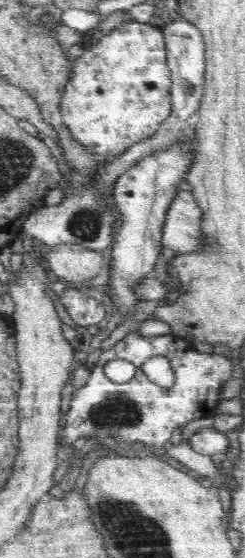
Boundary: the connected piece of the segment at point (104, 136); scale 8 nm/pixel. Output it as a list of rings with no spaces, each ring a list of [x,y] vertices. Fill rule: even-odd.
[[[135,20],[123,21],[97,45],[85,47],[85,55],[79,59],[73,71],[73,79],[66,83],[60,101],[61,113],[65,126],[75,140],[82,143],[100,158],[107,154],[119,156],[131,145],[152,137],[169,117],[171,102],[171,71],[167,64],[164,33],[147,23]]]

